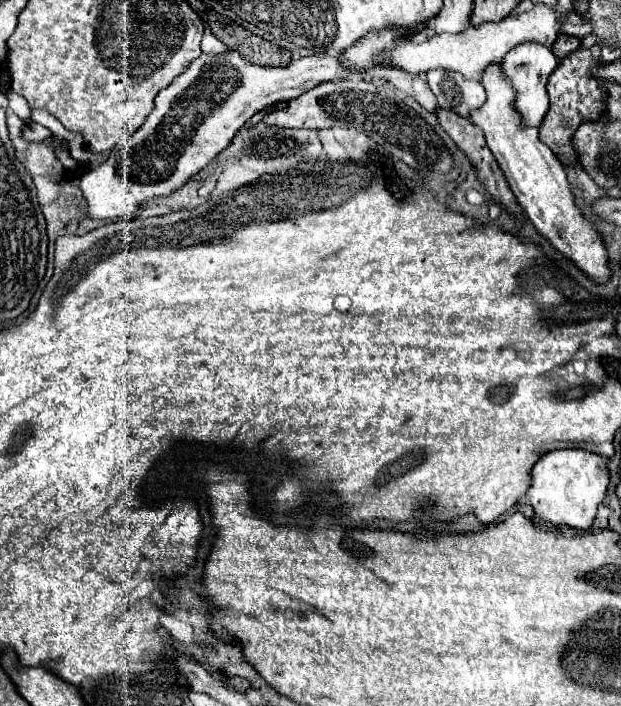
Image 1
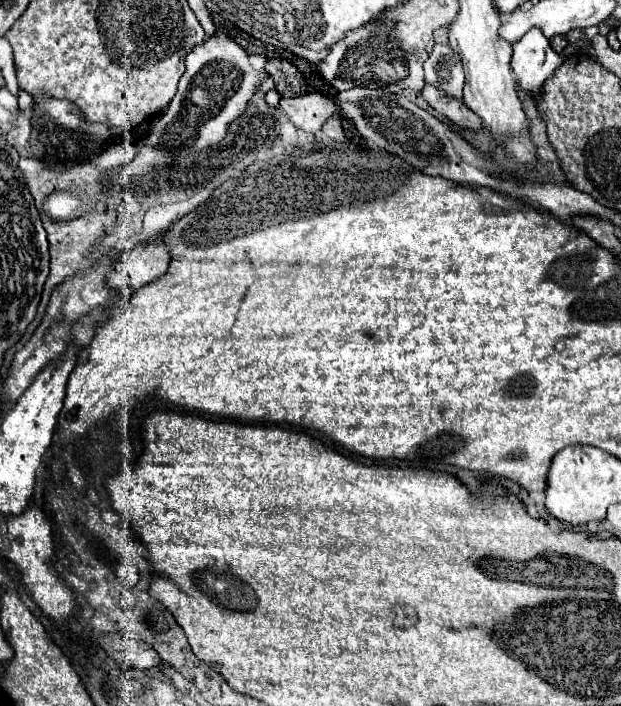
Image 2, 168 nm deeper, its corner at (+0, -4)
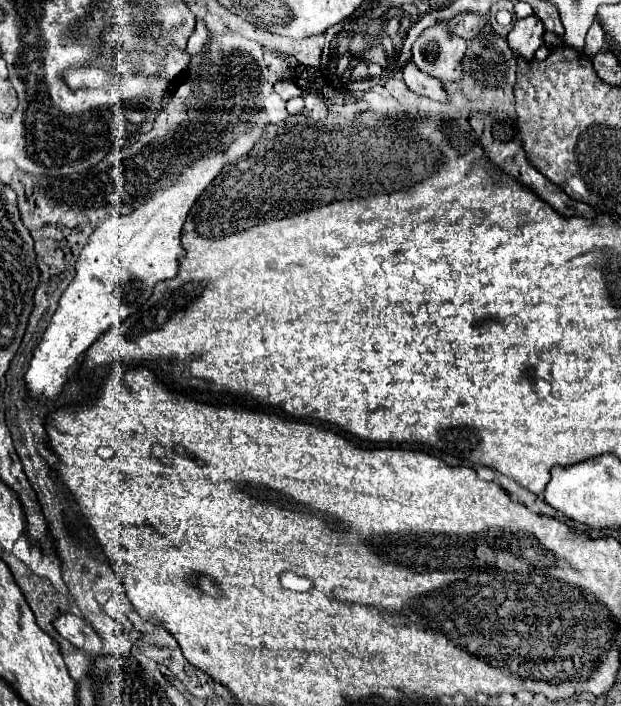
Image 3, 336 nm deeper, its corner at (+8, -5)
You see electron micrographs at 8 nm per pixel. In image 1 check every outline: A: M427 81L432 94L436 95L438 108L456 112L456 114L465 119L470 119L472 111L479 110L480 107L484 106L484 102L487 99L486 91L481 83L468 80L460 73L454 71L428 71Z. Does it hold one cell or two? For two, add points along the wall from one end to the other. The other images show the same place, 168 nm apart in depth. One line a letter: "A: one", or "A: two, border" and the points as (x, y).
A: one

